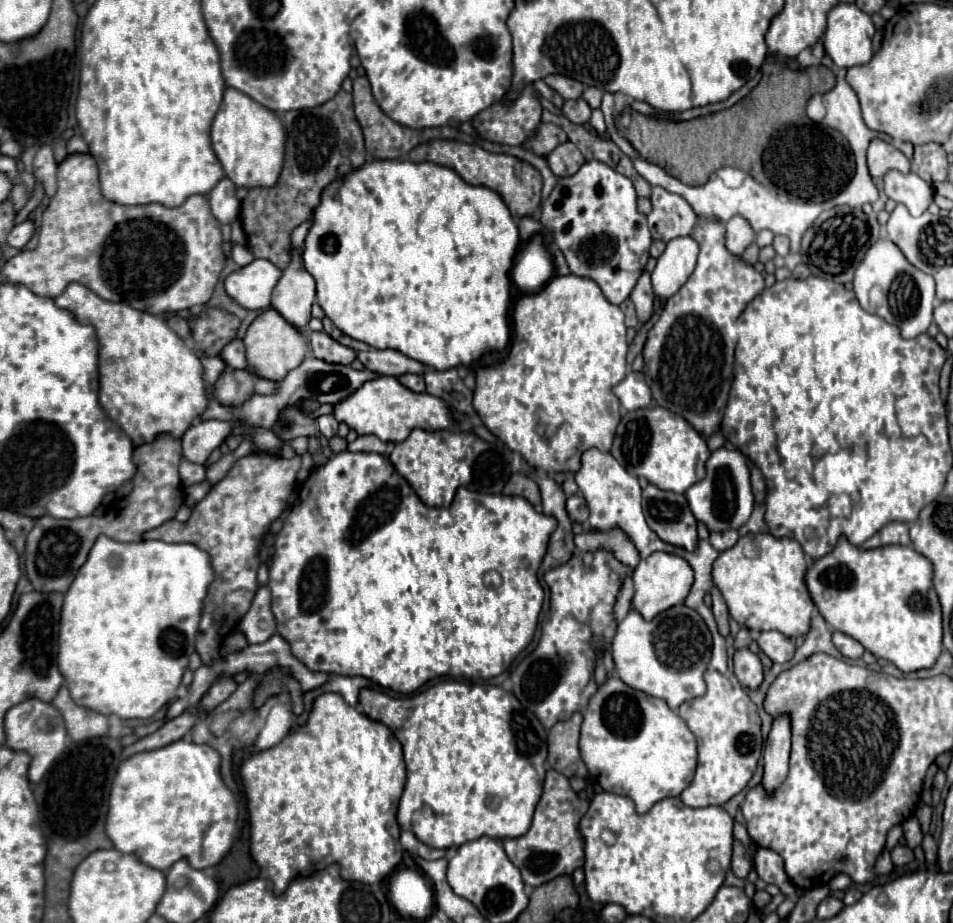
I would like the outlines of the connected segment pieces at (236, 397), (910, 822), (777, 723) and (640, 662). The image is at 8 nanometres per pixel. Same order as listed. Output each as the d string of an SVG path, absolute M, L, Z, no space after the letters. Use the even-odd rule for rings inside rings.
M225 367L223 375L213 385L213 397L221 405L239 407L255 393L255 375L251 371L235 371L233 367Z
M911 817L911 819L907 819L903 825L903 833L905 833L905 841L907 841L907 847L911 847L911 849L915 849L917 845L921 845L921 827L919 827L919 821L917 821L917 817Z
M783 715L773 721L773 729L767 737L765 755L763 755L763 781L761 781L761 785L769 795L787 777L789 747L791 747L791 725L789 725L789 717Z
M675 605L653 621L645 621L637 611L629 611L617 627L611 653L623 683L667 701L671 709L705 693L703 673L711 659L711 633L701 615L687 605Z

